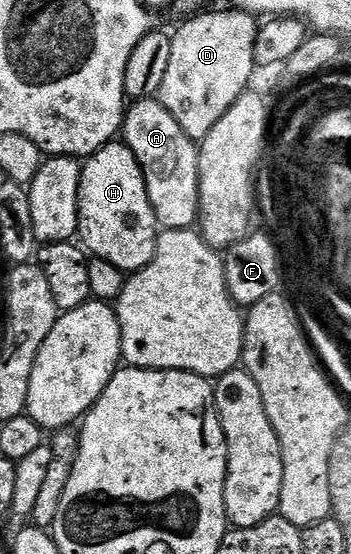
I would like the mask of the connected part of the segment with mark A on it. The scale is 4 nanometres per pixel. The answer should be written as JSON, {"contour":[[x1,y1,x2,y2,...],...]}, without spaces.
{"contour":[[155,97,140,98,128,106,121,135,146,175,146,189,160,228,192,228,199,215,198,144,185,135,181,125]]}

